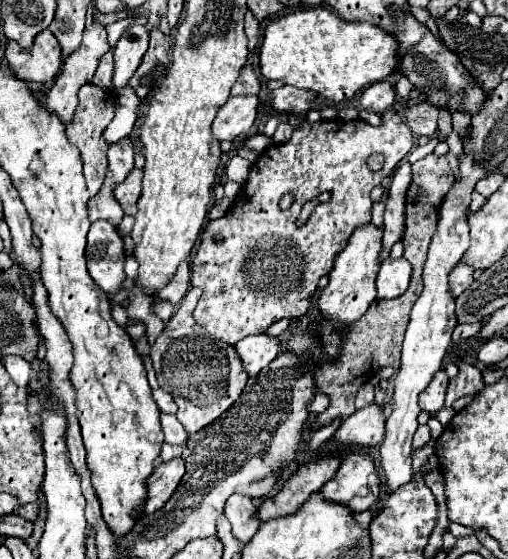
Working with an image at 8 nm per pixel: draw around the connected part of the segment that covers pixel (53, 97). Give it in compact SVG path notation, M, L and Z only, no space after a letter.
M92 23L88 29L84 29L84 39L82 39L82 45L78 47L78 51L74 51L74 53L66 59L66 63L64 63L64 67L62 67L62 73L58 75L58 79L56 79L56 83L54 83L54 87L52 87L52 91L50 91L48 97L46 97L46 109L48 109L50 113L58 115L64 125L72 123L74 111L76 111L76 107L78 107L78 89L80 89L84 83L90 83L90 81L92 81L92 75L94 75L94 71L96 71L96 67L98 67L98 59L100 59L100 55L106 53L108 49L110 49L110 45L108 45L108 41L106 41L106 31L104 31L104 27L98 25L98 23Z

